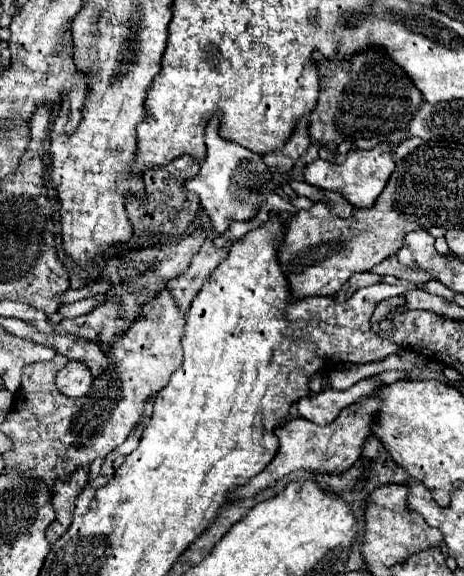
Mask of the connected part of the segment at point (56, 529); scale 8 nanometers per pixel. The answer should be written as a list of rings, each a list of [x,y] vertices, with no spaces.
[[[77,469],[69,483],[57,483],[55,485],[55,493],[53,493],[53,509],[57,513],[55,521],[49,525],[49,531],[45,533],[47,535],[47,541],[49,543],[55,543],[71,525],[71,519],[73,519],[73,509],[75,509],[75,499],[77,495],[83,491],[83,487],[87,485],[87,475],[89,471],[87,469]]]

